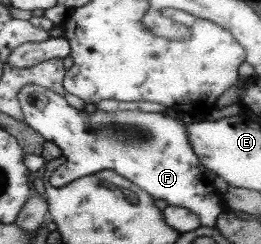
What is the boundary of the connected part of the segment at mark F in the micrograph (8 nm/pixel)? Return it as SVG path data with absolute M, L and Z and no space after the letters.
M33 83L23 86L18 91L17 99L22 111L22 120L44 141L53 143L65 156L64 165L57 166L47 180L53 187L61 187L78 177L101 170L109 170L124 177L155 200L163 200L168 206L187 208L197 215L201 227L213 228L217 214L226 209L222 204L220 192L213 184L216 175L200 164L189 146L185 123L159 113L143 113L137 110L105 113L96 109L94 113L87 113L71 107L60 95Z

